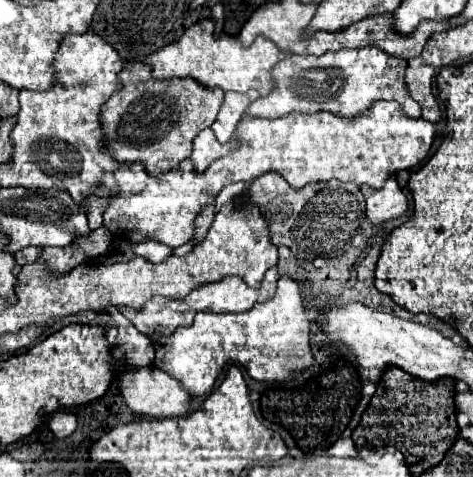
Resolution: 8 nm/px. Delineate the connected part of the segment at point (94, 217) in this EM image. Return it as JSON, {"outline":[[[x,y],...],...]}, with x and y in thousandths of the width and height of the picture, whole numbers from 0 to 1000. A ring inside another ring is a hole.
{"outline":[[[186,413],[182,426],[186,426],[186,463],[195,468],[190,480],[207,480],[216,472],[216,447],[228,430],[228,417],[224,413]]]}

